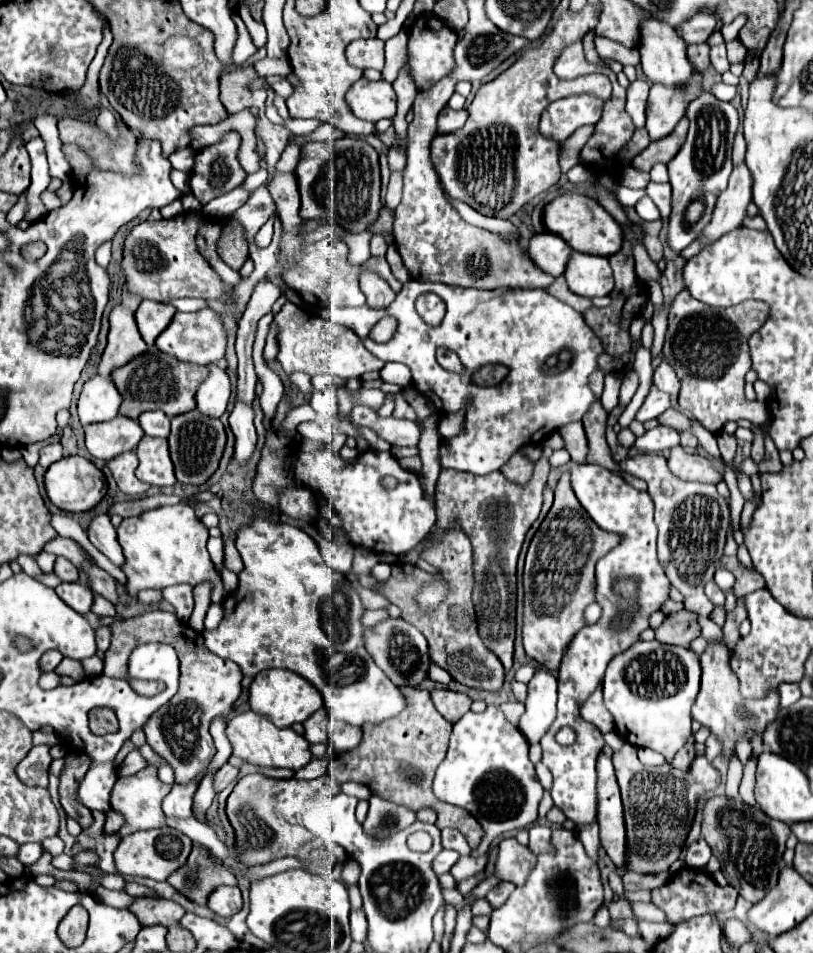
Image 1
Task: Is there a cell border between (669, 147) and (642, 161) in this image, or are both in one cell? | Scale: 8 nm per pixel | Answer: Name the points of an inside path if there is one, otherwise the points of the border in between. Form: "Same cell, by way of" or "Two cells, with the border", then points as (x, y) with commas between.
Same cell, by way of (656, 157)

